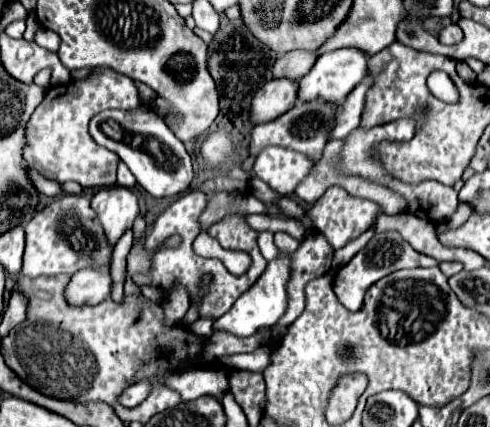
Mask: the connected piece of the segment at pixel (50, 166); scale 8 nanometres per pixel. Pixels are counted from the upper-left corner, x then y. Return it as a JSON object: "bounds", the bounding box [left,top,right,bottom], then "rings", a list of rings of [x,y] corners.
{"bounds":[24,68,140,188],"rings":[[[96,68],[86,80],[72,80],[62,86],[46,90],[44,100],[28,120],[28,142],[24,146],[24,160],[54,182],[78,182],[82,188],[116,186],[118,156],[98,146],[88,134],[88,120],[100,110],[138,108],[140,98],[132,80],[110,68]]]}

